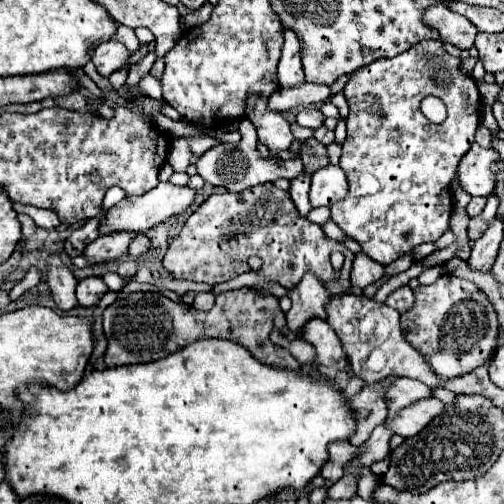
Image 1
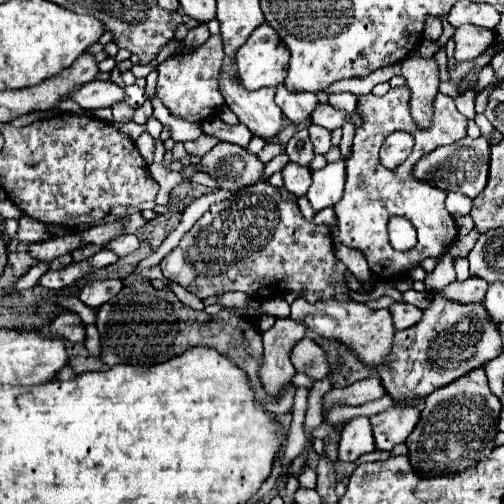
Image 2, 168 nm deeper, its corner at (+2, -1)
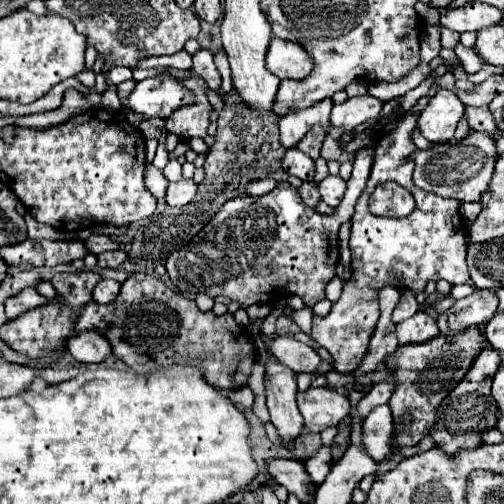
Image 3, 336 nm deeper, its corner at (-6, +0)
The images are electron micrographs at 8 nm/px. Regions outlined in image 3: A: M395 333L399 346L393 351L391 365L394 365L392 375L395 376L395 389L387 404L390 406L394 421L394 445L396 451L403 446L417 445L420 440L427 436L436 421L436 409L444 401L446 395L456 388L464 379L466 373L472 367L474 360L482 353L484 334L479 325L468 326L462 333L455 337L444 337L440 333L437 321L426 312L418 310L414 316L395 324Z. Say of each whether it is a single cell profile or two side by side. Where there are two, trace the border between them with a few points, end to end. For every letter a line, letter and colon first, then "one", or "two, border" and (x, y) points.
A: two, border (440, 333), (426, 341), (399, 345)

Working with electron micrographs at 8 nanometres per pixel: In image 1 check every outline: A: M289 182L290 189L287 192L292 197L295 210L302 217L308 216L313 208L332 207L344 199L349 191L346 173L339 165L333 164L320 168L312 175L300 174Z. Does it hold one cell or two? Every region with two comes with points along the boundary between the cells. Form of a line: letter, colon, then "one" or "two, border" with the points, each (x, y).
A: two, border (311, 175), (308, 197), (313, 207)

